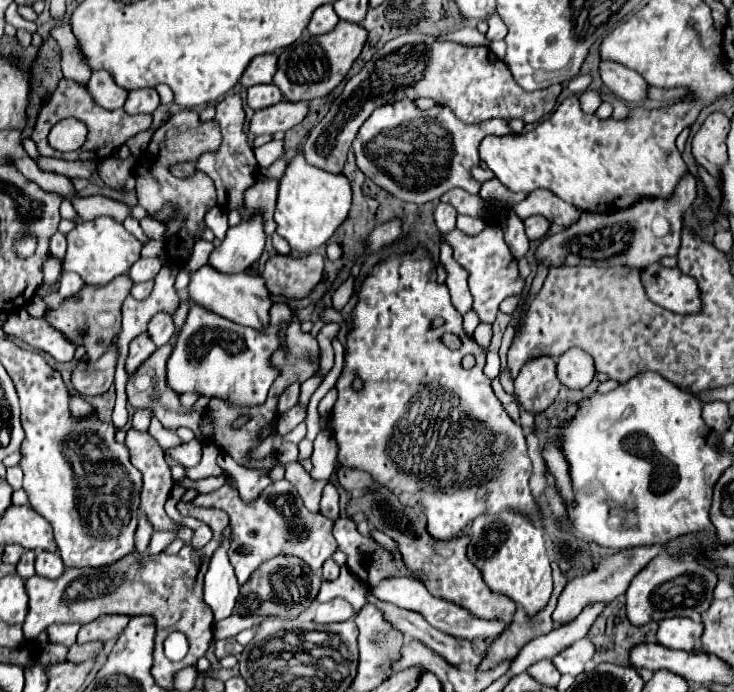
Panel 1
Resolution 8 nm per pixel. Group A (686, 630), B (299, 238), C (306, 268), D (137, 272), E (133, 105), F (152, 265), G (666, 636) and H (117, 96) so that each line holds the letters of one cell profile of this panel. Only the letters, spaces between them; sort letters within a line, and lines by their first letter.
A G
B
C
D F
E
H

